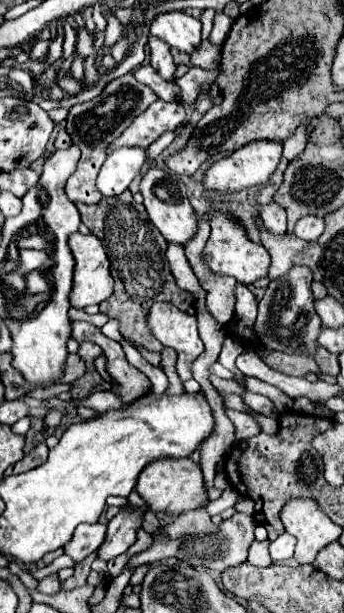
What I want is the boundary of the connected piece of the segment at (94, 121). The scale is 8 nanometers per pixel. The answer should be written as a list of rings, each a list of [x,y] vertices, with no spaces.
[[[125,74],[125,76],[115,78],[113,82],[109,82],[105,86],[105,90],[97,98],[89,100],[89,102],[75,104],[69,110],[67,132],[69,132],[69,136],[73,140],[73,144],[77,144],[81,148],[79,166],[69,176],[69,180],[65,184],[65,194],[73,204],[77,204],[77,202],[81,202],[81,204],[97,204],[101,200],[101,194],[99,194],[99,190],[95,186],[95,176],[99,172],[99,166],[107,158],[103,148],[107,148],[107,144],[111,140],[115,140],[123,132],[123,128],[127,128],[127,124],[131,124],[131,120],[139,112],[143,112],[149,104],[153,104],[155,100],[157,100],[157,94],[149,86],[137,82],[133,78],[133,74]]]

